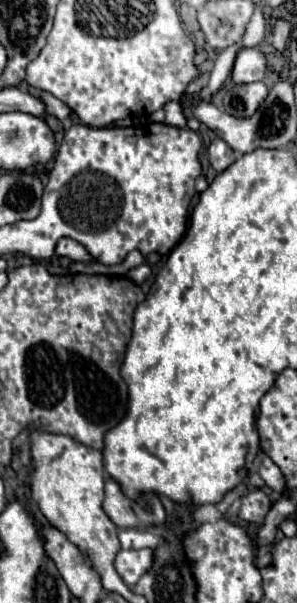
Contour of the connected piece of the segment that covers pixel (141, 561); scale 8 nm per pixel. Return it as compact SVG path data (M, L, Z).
M121 549L115 555L115 569L125 581L125 585L135 585L139 577L149 569L153 563L153 551L151 549Z

